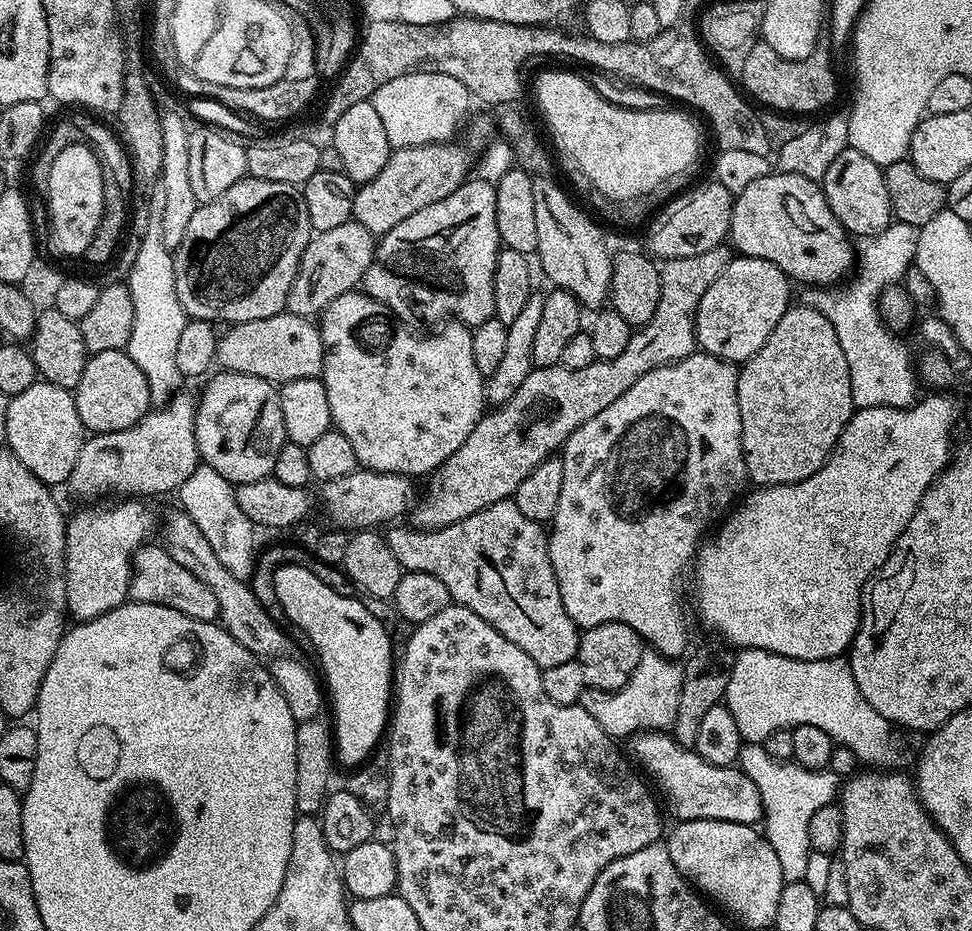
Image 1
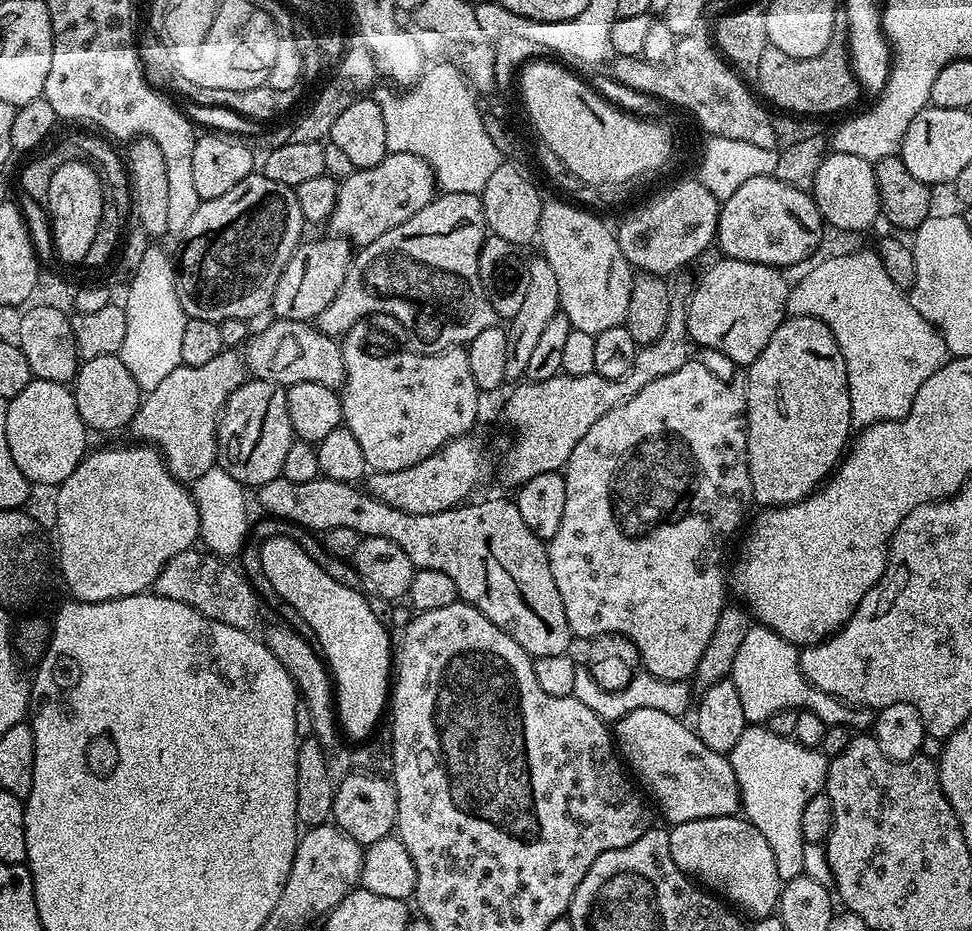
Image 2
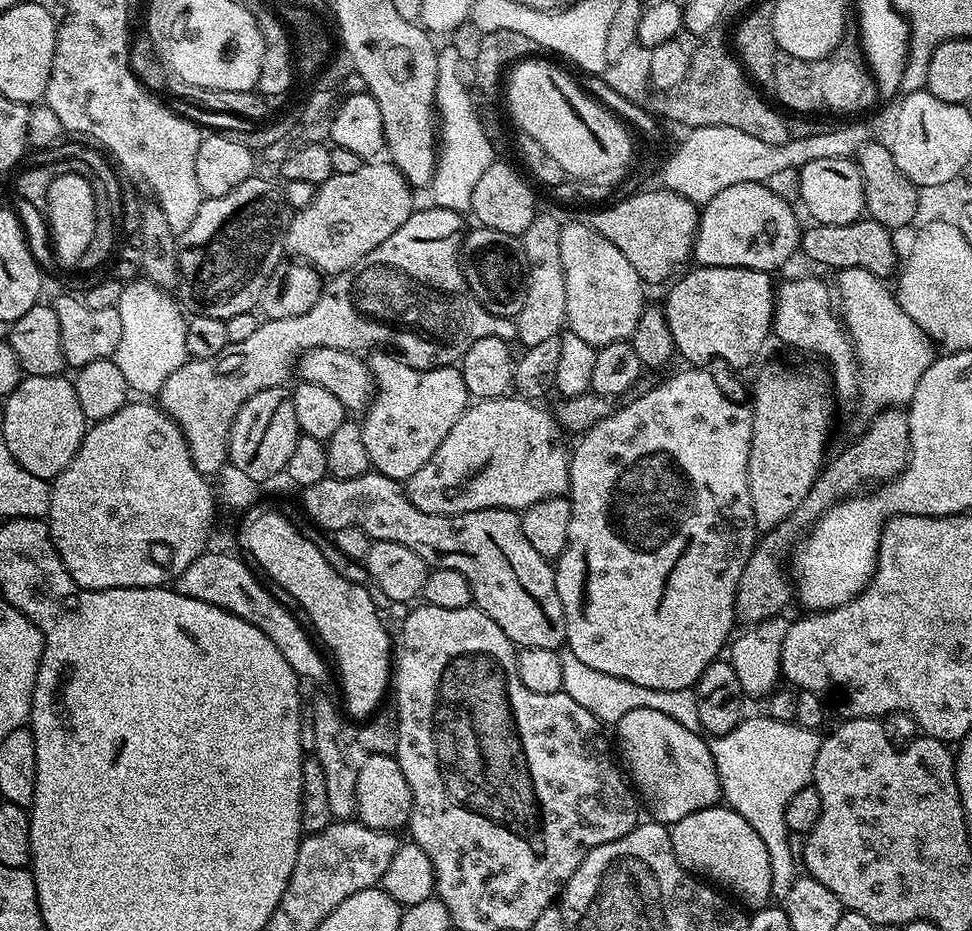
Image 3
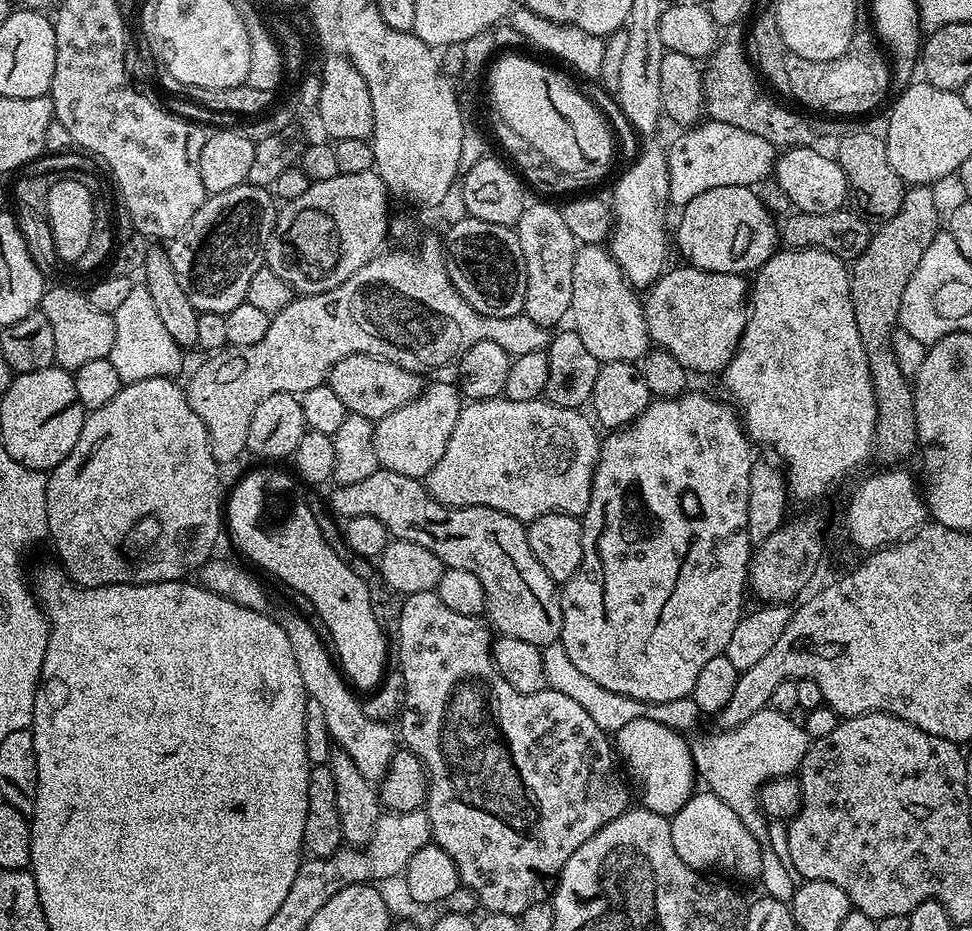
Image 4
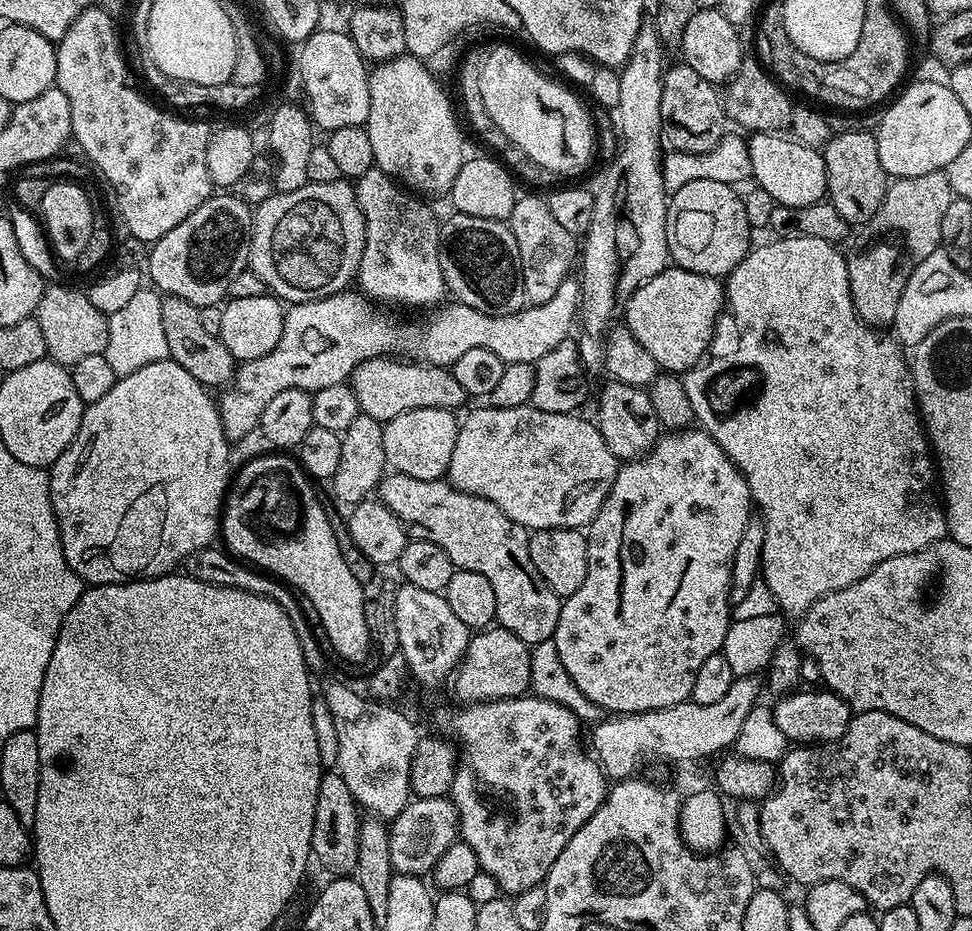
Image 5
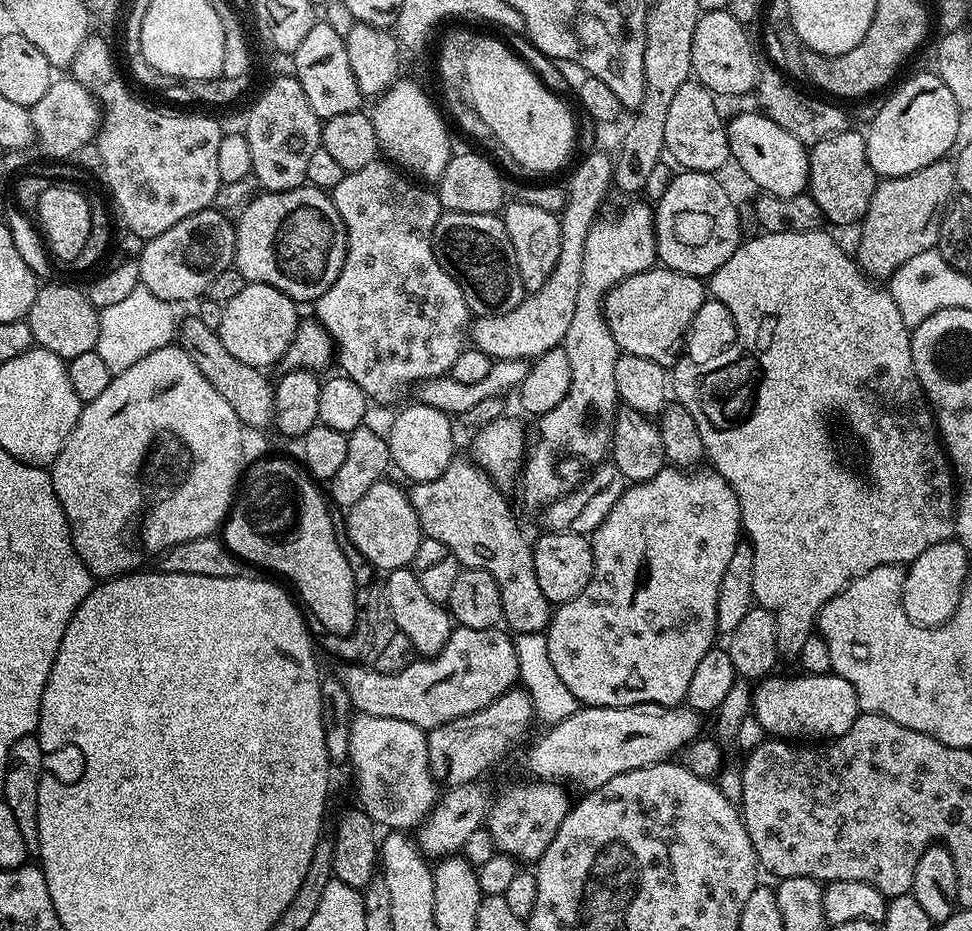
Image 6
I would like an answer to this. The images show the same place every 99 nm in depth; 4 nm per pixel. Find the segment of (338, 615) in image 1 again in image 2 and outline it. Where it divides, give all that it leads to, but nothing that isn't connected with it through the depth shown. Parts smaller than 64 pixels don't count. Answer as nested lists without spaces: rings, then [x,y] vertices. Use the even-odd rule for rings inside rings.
[[[269,536],[269,540],[265,539],[260,545],[264,576],[270,578],[270,586],[275,590],[277,597],[281,601],[284,600],[283,603],[287,607],[298,610],[302,622],[306,622],[314,640],[316,636],[315,643],[334,681],[338,724],[343,735],[345,732],[346,735],[353,736],[356,742],[363,741],[375,733],[381,723],[380,715],[383,712],[385,715],[386,705],[390,700],[390,673],[394,668],[394,648],[393,645],[392,648],[388,645],[389,629],[386,624],[384,629],[383,622],[368,605],[369,597],[360,588],[342,586],[342,582],[334,582],[334,578],[330,578],[330,574],[326,574],[326,570],[322,570],[322,566],[318,566],[318,562],[314,562],[314,558],[310,558],[306,550],[302,550],[302,546],[298,546],[298,542],[285,536]]]

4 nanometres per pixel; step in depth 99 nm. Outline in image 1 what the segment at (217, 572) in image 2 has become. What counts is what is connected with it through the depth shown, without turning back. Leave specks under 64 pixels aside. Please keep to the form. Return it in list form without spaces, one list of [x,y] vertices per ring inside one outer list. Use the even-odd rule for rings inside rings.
[[[145,542],[136,552],[132,569],[132,586],[130,596],[138,604],[157,604],[170,606],[170,610],[178,610],[190,618],[215,621],[220,615],[218,598],[214,598],[214,590],[192,574],[186,566],[170,558],[168,549],[159,543]]]

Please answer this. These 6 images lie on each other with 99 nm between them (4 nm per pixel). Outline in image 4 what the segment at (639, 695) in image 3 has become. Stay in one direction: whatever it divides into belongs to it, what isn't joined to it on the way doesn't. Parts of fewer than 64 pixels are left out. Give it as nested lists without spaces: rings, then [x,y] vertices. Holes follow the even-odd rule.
[[[560,643],[548,644],[542,651],[544,653],[542,666],[546,670],[547,687],[558,694],[566,694],[566,698],[574,698],[574,702],[578,702],[578,706],[582,706],[582,710],[586,710],[586,714],[590,714],[590,718],[594,718],[594,722],[598,722],[598,726],[604,732],[615,734],[622,729],[622,726],[634,719],[654,719],[672,729],[681,727],[681,701],[647,704],[629,696],[614,694],[614,690],[606,690],[604,686],[598,686],[598,682],[586,678],[586,674],[582,674],[582,670],[578,670],[578,666],[570,662],[566,650]]]

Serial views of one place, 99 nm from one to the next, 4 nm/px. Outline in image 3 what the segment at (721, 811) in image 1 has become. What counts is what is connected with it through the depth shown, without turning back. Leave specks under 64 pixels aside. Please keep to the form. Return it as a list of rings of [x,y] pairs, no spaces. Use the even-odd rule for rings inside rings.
[[[630,710],[629,713],[624,714],[622,718],[619,719],[619,722],[614,726],[614,732],[616,732],[616,740],[614,736],[614,742],[615,745],[616,742],[618,744],[618,746],[616,745],[616,750],[619,759],[621,760],[627,775],[630,777],[631,783],[637,788],[641,801],[645,804],[646,808],[648,806],[649,810],[653,814],[651,817],[657,823],[661,823],[665,826],[671,826],[686,817],[688,814],[696,813],[700,809],[715,807],[719,803],[722,793],[720,791],[720,779],[718,778],[717,767],[714,766],[711,745],[705,739],[703,741],[701,739],[703,737],[699,733],[687,730],[683,721],[672,719],[669,715],[659,713],[658,710]]]

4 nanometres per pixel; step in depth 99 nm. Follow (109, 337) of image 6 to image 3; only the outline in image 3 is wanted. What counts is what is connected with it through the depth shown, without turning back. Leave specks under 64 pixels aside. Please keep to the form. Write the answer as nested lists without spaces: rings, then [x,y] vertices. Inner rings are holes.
[[[135,278],[123,285],[120,301],[115,306],[118,314],[122,314],[122,339],[114,359],[133,393],[159,393],[166,378],[190,359],[186,350],[188,321],[181,305],[168,296],[171,295],[156,284]]]

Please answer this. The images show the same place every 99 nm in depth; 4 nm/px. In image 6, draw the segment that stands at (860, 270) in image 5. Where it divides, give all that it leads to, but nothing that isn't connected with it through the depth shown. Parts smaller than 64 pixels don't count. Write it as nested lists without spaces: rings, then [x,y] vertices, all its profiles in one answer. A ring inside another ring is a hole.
[[[948,158],[934,162],[914,174],[881,179],[859,225],[860,245],[854,251],[854,259],[865,276],[891,278],[901,264],[914,258],[914,254],[933,251],[939,245],[940,223],[955,188],[956,165]]]

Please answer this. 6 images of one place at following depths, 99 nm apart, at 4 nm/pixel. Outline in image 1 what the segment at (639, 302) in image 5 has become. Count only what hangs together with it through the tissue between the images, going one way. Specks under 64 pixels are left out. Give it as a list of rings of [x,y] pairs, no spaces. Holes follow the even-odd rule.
[[[737,255],[714,278],[710,290],[702,294],[696,311],[696,343],[703,351],[719,360],[743,362],[752,357],[770,338],[770,330],[778,326],[782,314],[793,303],[790,278],[774,262]]]

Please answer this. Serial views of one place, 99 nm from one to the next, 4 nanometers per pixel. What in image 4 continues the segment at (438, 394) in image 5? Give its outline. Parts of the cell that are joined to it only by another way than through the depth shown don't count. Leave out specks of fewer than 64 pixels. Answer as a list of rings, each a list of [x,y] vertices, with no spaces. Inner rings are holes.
[[[350,354],[350,358],[342,358],[332,366],[326,383],[341,400],[342,406],[346,406],[348,413],[362,414],[362,418],[370,418],[374,422],[386,418],[386,414],[394,414],[394,410],[406,406],[406,402],[418,398],[426,387],[425,377],[421,373],[411,372],[386,358],[370,354]]]

